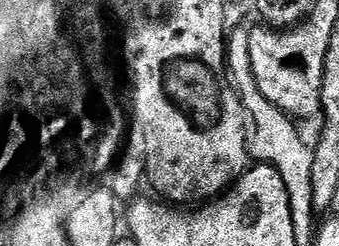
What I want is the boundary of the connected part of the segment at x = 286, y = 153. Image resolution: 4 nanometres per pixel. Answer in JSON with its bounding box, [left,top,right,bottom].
[227,27,317,228]

